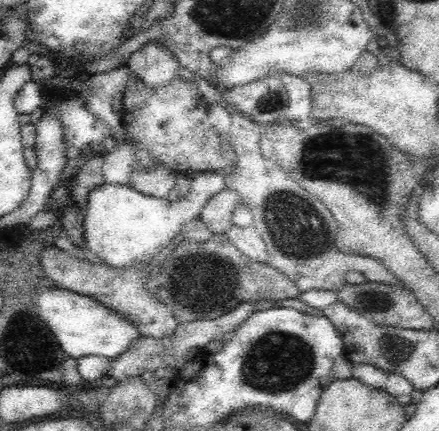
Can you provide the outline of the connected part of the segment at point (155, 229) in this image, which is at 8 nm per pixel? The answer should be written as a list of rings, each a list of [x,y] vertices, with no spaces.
[[[221,170],[197,172],[191,180],[191,187],[187,196],[184,198],[169,201],[169,198],[154,198],[147,196],[132,188],[129,184],[105,183],[97,186],[91,191],[88,198],[88,204],[84,210],[84,246],[96,254],[105,265],[115,268],[127,268],[137,264],[146,264],[152,260],[158,260],[163,253],[170,248],[170,242],[179,235],[183,228],[203,211],[205,204],[209,202],[215,194],[226,189],[225,178],[227,173]]]

